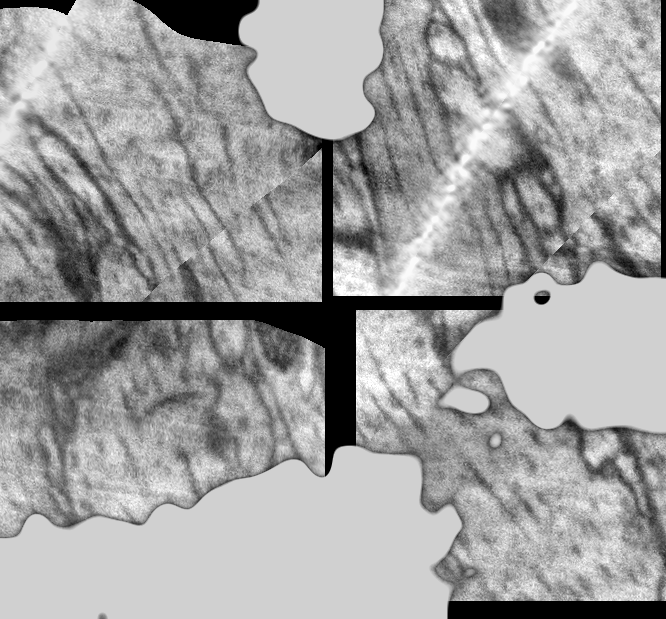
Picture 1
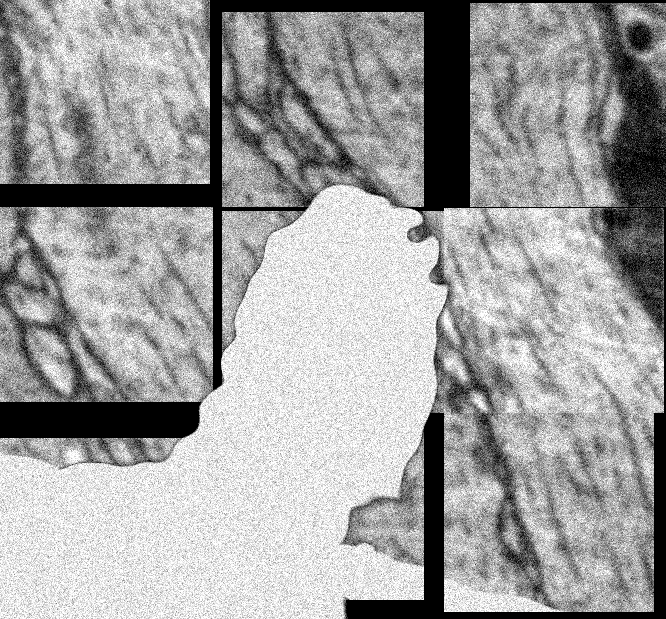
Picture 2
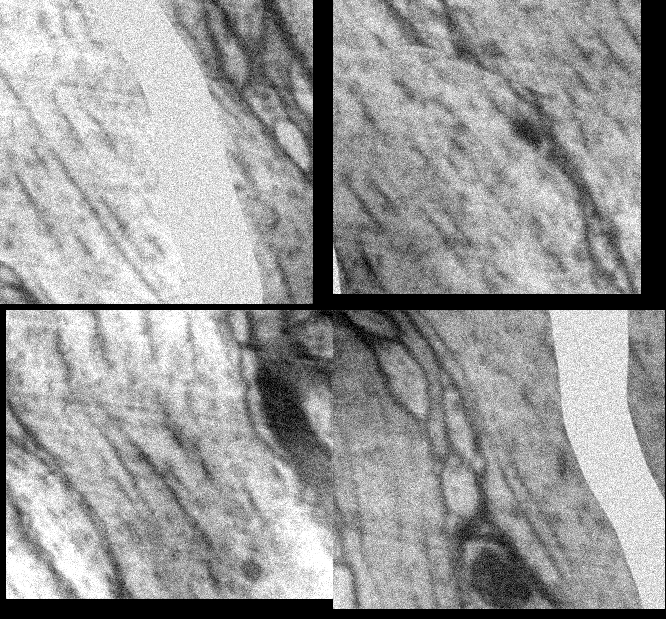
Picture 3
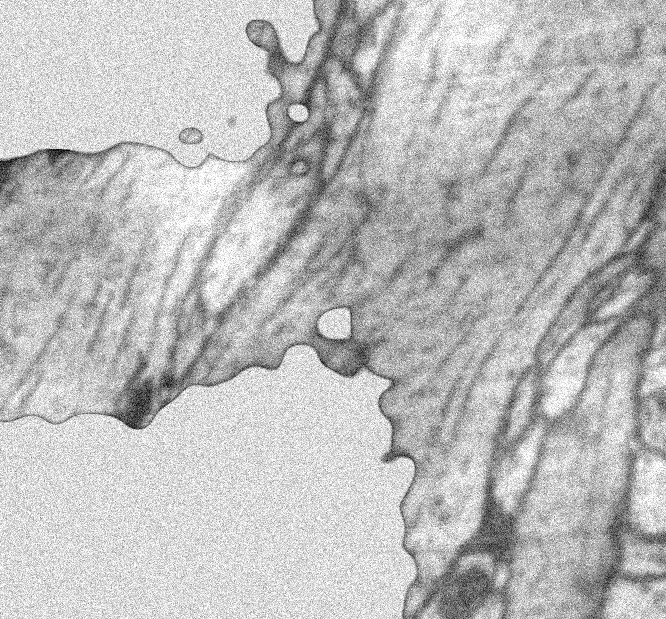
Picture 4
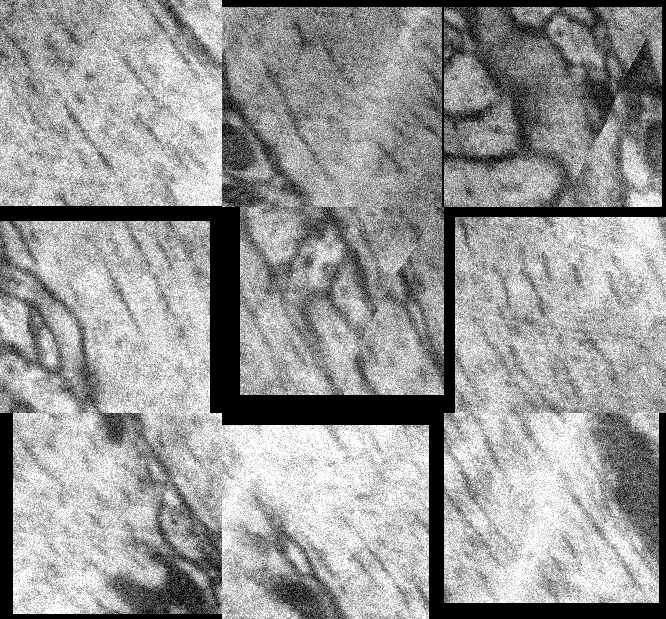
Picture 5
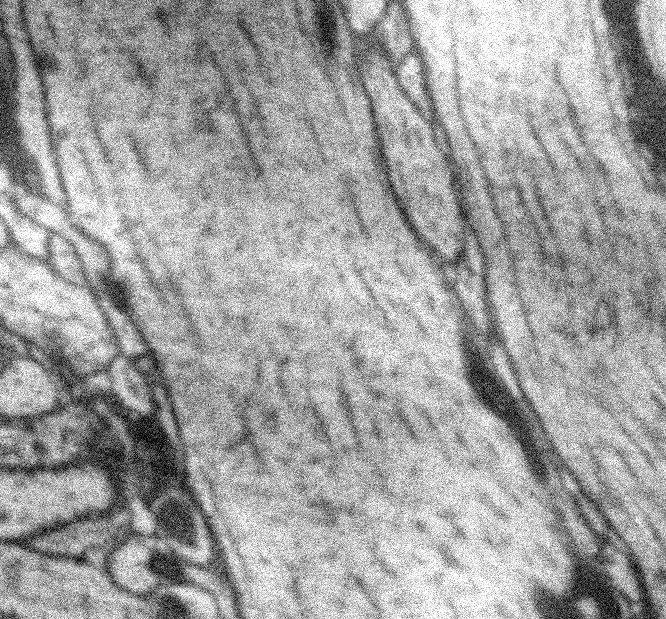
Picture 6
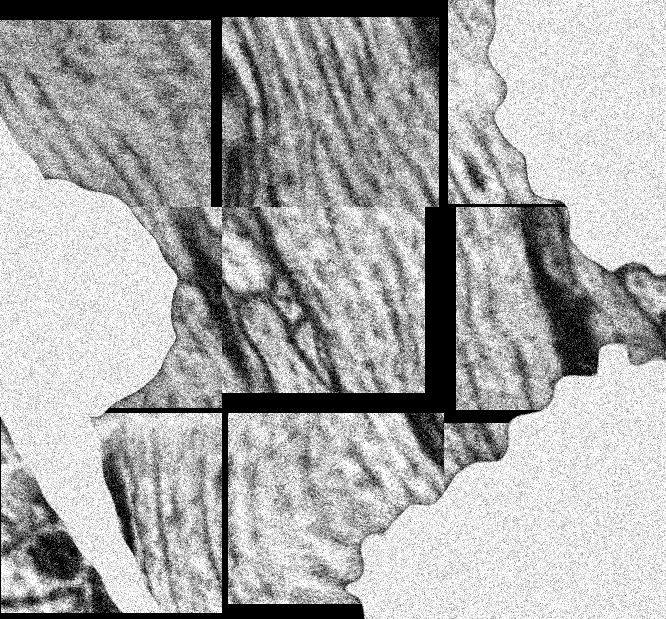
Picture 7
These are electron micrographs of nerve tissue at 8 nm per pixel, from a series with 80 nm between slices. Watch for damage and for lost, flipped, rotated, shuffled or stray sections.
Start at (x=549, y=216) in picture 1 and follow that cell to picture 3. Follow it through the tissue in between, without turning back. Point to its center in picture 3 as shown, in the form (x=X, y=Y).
(x=460, y=435)

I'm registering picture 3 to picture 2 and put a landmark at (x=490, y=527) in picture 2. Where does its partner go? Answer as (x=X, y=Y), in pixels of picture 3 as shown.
(x=574, y=232)

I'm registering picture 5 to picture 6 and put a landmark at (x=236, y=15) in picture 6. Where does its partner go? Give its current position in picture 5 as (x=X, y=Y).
(x=607, y=336)

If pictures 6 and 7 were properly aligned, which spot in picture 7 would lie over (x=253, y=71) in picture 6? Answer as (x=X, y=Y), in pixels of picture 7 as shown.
(x=172, y=367)

